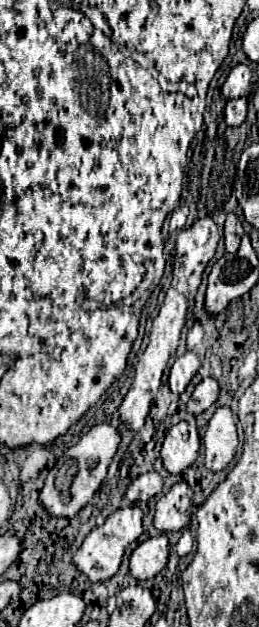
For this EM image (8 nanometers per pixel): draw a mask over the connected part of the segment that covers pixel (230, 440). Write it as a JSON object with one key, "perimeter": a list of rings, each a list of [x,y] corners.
{"perimeter":[[[217,407],[213,417],[209,419],[207,431],[203,435],[205,447],[205,467],[209,471],[221,471],[229,465],[237,451],[237,431],[233,413],[229,407]]]}

